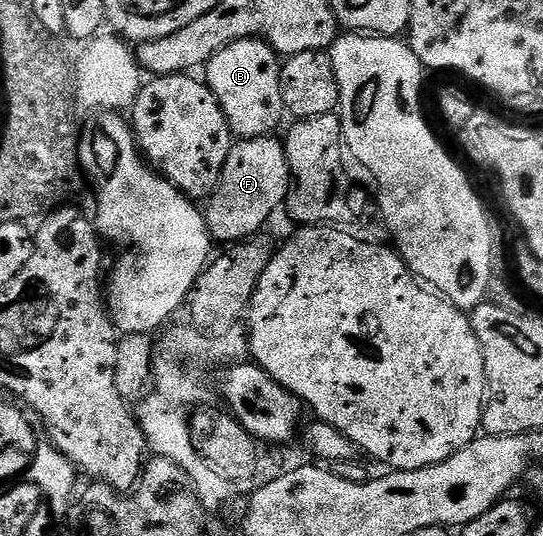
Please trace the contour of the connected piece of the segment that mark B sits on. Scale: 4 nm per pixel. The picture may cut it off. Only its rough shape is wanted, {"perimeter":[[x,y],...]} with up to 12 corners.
{"perimeter":[[257,37],[223,47],[203,80],[234,138],[286,116],[279,54]]}

